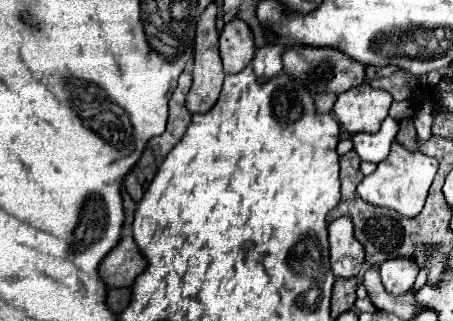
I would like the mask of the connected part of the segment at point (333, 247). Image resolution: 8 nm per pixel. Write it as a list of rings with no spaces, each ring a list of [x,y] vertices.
[[[340,217],[328,225],[330,263],[336,277],[356,277],[364,263],[364,247],[354,239],[352,219]]]

